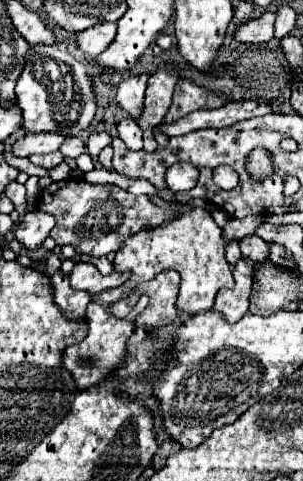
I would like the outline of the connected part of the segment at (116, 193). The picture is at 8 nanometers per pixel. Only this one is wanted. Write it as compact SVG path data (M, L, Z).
M83 178L53 182L41 192L39 210L55 216L57 224L49 236L57 242L57 246L69 244L77 248L77 254L89 256L107 256L109 252L117 252L129 236L147 228L157 228L161 222L169 222L179 216L173 210L153 204L149 196L135 196L117 186L95 186Z

